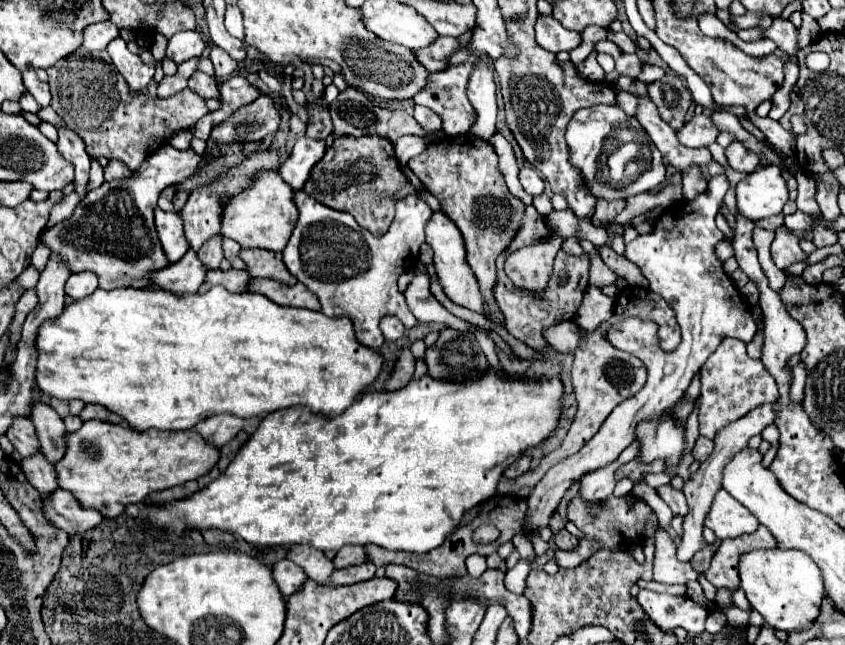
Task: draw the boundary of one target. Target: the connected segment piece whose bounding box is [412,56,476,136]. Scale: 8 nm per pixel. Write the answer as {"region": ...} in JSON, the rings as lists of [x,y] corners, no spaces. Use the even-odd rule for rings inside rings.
{"region":[[[476,56],[470,58],[470,62],[466,66],[450,66],[442,72],[428,74],[428,84],[418,94],[414,94],[414,98],[412,98],[414,104],[424,104],[442,116],[442,120],[444,120],[442,128],[448,132],[448,136],[466,134],[474,122],[474,108],[466,98],[466,82],[468,82],[468,76],[472,72],[474,62],[476,62]]]}

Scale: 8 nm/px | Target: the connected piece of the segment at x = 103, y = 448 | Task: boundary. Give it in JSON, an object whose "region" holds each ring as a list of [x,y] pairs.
{"region":[[[88,420],[76,432],[64,434],[66,452],[54,464],[58,486],[72,492],[82,508],[100,510],[106,518],[116,518],[128,504],[146,500],[152,492],[196,480],[218,462],[218,448],[202,442],[192,430],[138,432],[130,426]]]}

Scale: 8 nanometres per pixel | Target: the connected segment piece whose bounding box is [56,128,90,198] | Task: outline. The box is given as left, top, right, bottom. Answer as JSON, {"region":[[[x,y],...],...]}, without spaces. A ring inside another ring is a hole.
{"region":[[[68,128],[58,130],[58,152],[74,164],[76,168],[76,192],[84,198],[84,188],[88,182],[88,172],[90,172],[90,156],[86,154],[86,146],[78,134],[74,134]]]}

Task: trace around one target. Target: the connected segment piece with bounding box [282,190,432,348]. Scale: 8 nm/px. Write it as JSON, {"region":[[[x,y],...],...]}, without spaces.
{"region":[[[302,190],[294,192],[294,204],[298,208],[298,220],[282,250],[282,258],[288,272],[320,300],[322,312],[328,316],[348,316],[354,322],[358,340],[370,348],[380,348],[384,342],[378,324],[386,314],[398,316],[406,328],[412,328],[418,320],[410,314],[396,282],[408,264],[412,270],[418,262],[418,250],[424,242],[424,224],[432,214],[426,202],[422,202],[418,194],[398,200],[394,220],[382,236],[374,236],[358,226],[350,214],[328,208]]]}

